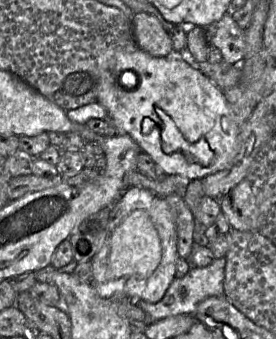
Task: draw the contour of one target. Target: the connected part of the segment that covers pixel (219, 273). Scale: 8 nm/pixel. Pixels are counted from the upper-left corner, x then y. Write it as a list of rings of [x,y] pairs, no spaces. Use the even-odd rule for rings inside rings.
[[[225,258],[214,259],[207,267],[192,267],[182,278],[175,278],[167,289],[164,297],[157,303],[136,300],[136,304],[146,313],[149,323],[175,315],[195,315],[197,305],[211,296],[224,295]]]

